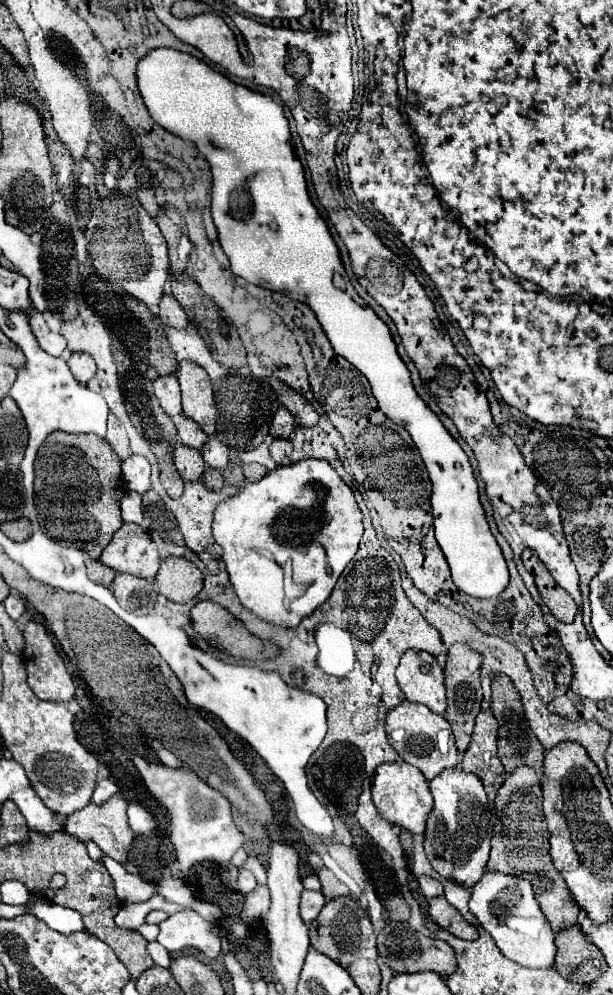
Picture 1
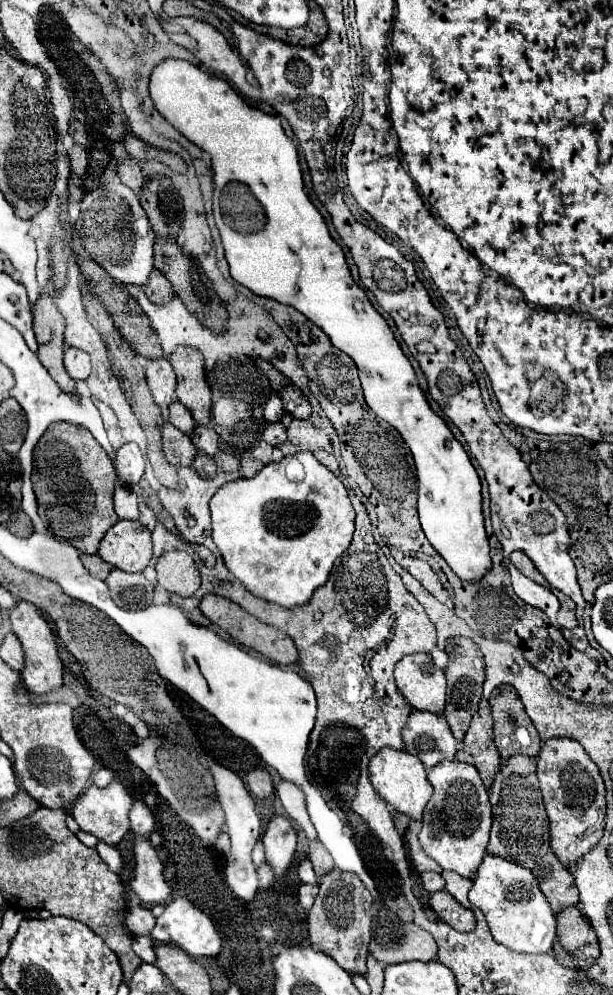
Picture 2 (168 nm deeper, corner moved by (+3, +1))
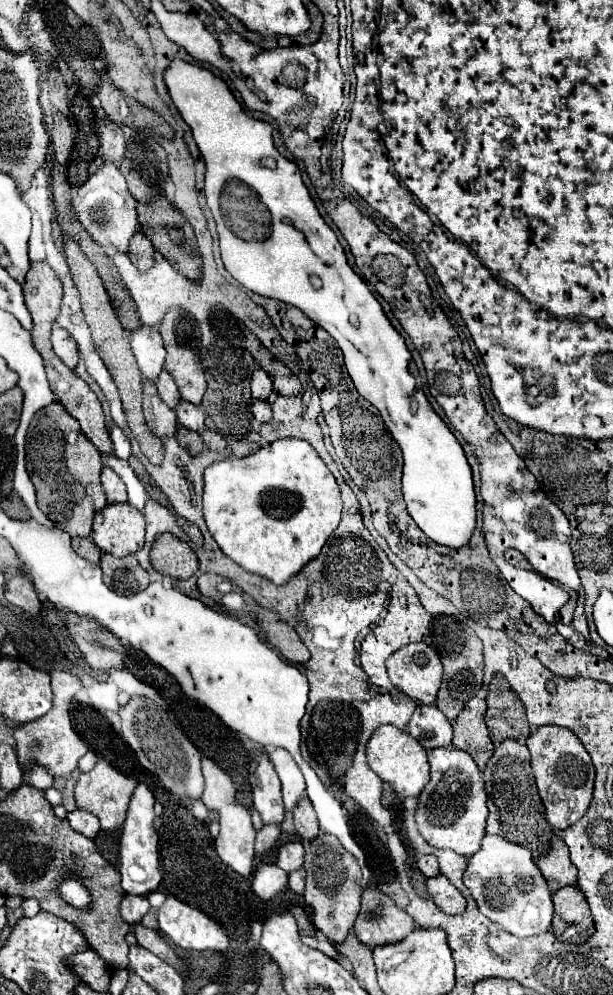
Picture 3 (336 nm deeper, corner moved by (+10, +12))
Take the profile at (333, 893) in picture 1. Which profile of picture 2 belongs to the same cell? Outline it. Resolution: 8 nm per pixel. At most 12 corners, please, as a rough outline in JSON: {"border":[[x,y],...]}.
{"border":[[316,839],[310,841],[308,859],[314,873],[324,877],[332,871],[334,861],[326,847]]}

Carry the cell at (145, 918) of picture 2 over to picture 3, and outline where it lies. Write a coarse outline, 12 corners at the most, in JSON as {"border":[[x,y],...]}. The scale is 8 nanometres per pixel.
{"border":[[125,896],[121,918],[135,926],[151,910],[145,896]]}

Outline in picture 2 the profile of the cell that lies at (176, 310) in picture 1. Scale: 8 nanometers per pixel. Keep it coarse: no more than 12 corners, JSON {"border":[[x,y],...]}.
{"border":[[158,269],[144,289],[152,303],[166,303],[174,295],[170,281]]}

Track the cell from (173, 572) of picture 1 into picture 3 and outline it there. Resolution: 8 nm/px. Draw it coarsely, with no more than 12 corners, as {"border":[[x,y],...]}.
{"border":[[173,534],[153,542],[151,564],[171,578],[197,572],[191,546]]}

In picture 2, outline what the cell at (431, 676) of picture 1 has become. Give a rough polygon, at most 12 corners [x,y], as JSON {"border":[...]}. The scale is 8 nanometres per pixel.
{"border":[[428,653],[394,669],[398,691],[418,711],[442,713],[446,675]]}

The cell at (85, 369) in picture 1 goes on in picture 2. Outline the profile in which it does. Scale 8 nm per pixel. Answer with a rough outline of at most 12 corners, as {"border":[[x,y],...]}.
{"border":[[76,347],[64,349],[72,379],[90,375],[90,357]]}

